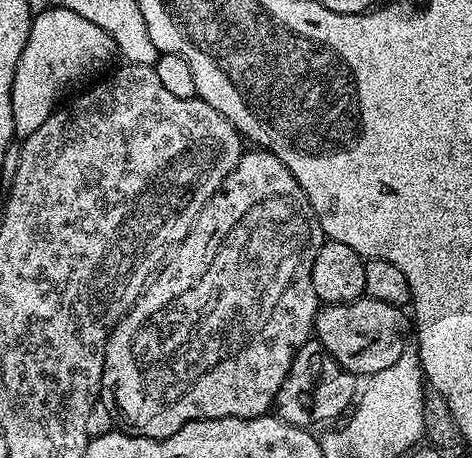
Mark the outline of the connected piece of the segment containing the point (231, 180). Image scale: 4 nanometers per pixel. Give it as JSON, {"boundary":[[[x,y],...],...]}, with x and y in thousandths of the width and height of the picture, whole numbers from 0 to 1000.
{"boundary":[[[536,323],[530,330],[530,336],[528,330],[513,334],[502,365],[485,378],[481,393],[472,393],[456,428],[439,437],[413,489],[405,489],[405,507],[373,539],[364,561],[318,607],[294,655],[256,692],[256,705],[231,736],[214,841],[239,867],[239,886],[273,928],[267,932],[301,956],[352,956],[379,943],[388,926],[424,913],[547,913],[553,904],[572,902],[587,876],[591,847],[617,803],[621,779],[642,749],[657,745],[665,727],[676,662],[667,646],[667,620],[659,620],[659,585],[684,526],[672,465],[659,454],[633,393],[617,384],[610,367],[572,328]]]}

